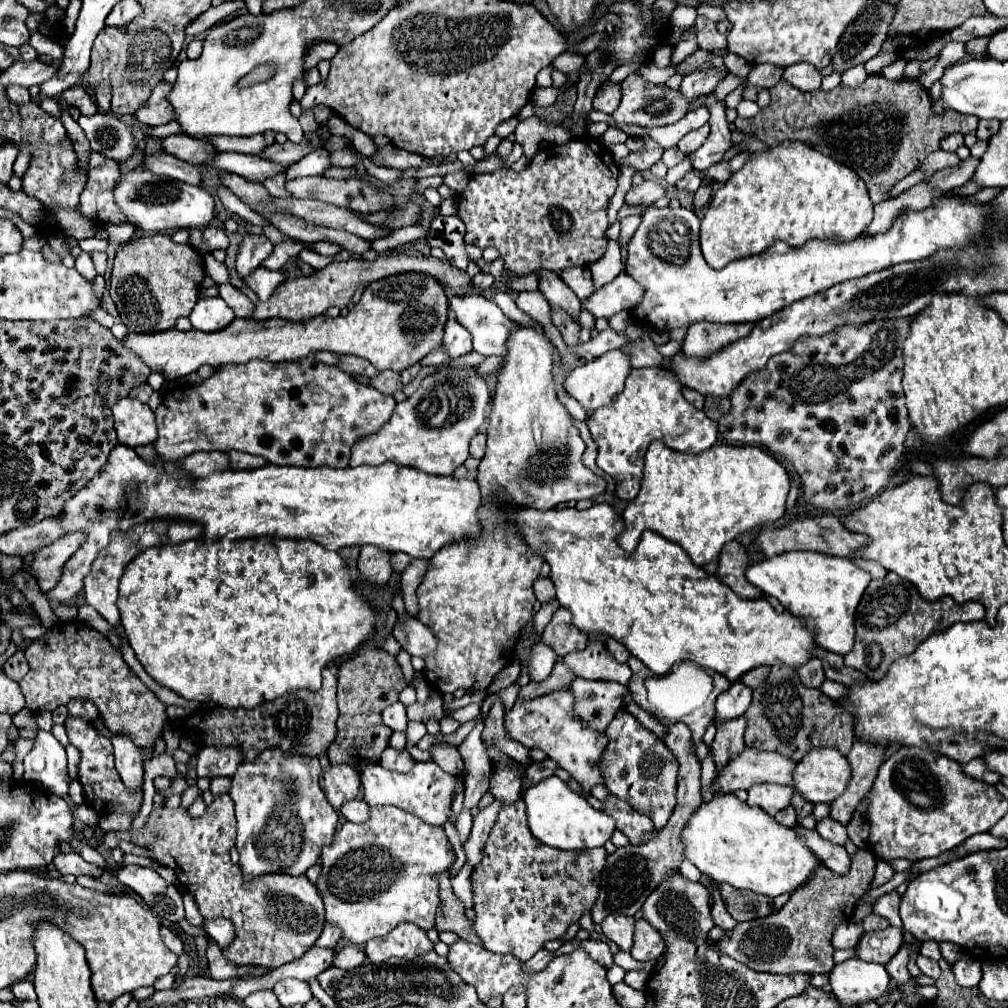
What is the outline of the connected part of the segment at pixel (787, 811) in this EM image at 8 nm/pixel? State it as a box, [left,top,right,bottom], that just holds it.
[775,806,797,827]

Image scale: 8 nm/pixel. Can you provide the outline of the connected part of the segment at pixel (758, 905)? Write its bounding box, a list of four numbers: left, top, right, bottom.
[719,885,789,921]

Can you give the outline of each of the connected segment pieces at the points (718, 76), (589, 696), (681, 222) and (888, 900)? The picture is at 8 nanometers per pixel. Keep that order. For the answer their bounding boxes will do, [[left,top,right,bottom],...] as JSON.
[[679,69,725,101],[569,677,627,733],[625,197,989,333],[873,891,901,927]]

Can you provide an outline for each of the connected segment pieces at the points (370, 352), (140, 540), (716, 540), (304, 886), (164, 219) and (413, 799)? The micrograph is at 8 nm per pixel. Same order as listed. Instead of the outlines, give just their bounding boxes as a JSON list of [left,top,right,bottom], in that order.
[[125,273,447,381],[85,521,203,627],[617,441,789,567],[147,795,325,969],[115,167,213,231],[359,761,455,827]]

